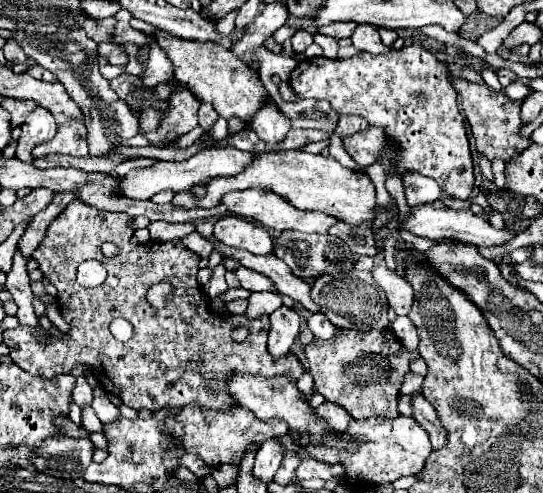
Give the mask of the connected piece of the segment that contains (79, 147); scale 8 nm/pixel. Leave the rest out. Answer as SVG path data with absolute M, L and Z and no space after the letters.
M67 122L57 128L57 134L53 140L35 146L33 156L45 156L45 154L71 154L71 156L87 156L87 144L85 144L85 124L83 122Z

